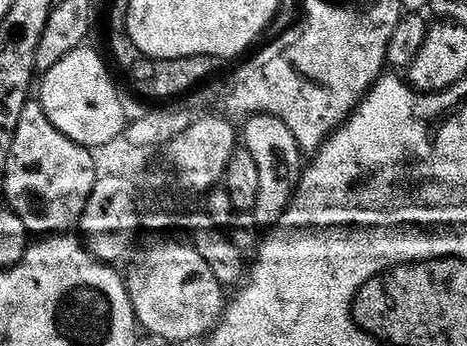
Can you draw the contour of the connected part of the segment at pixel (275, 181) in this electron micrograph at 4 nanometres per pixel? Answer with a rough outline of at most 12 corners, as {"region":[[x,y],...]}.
{"region":[[263,112],[243,146],[259,169],[251,213],[261,230],[283,218],[301,185],[303,153],[287,122]]}

